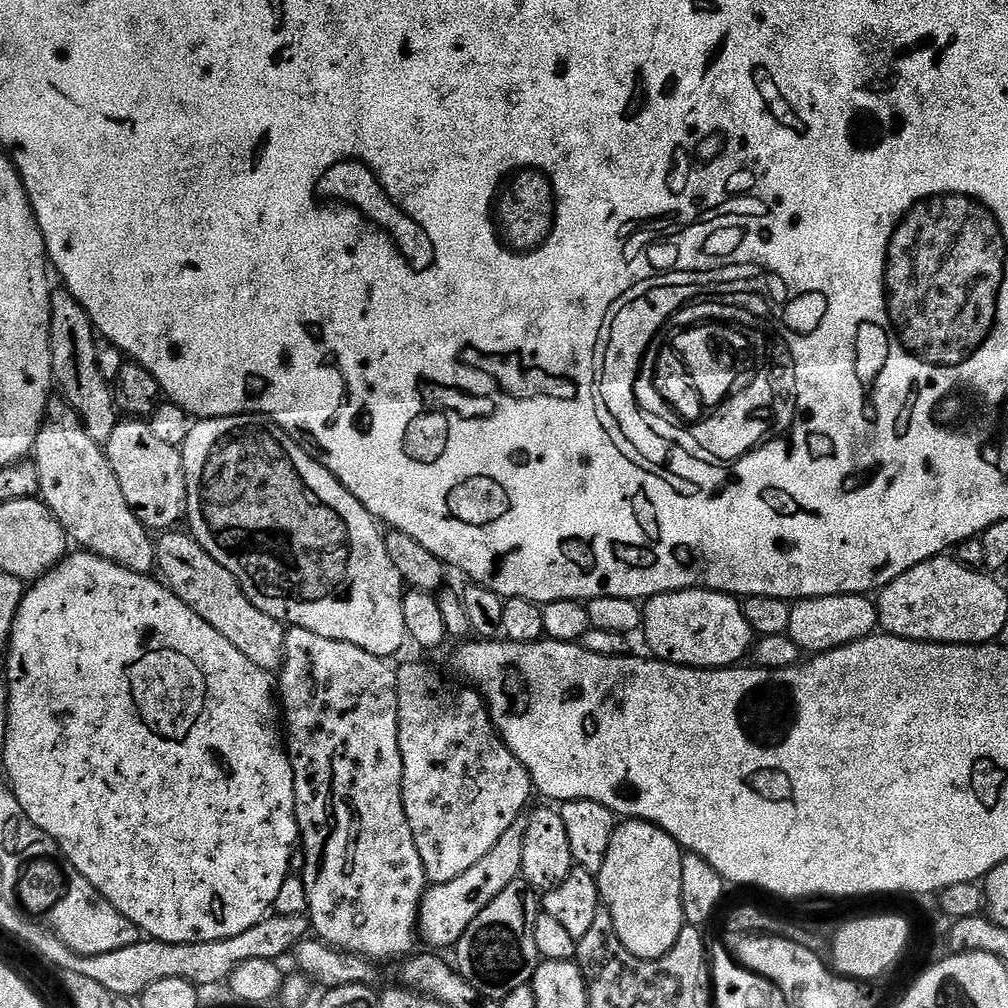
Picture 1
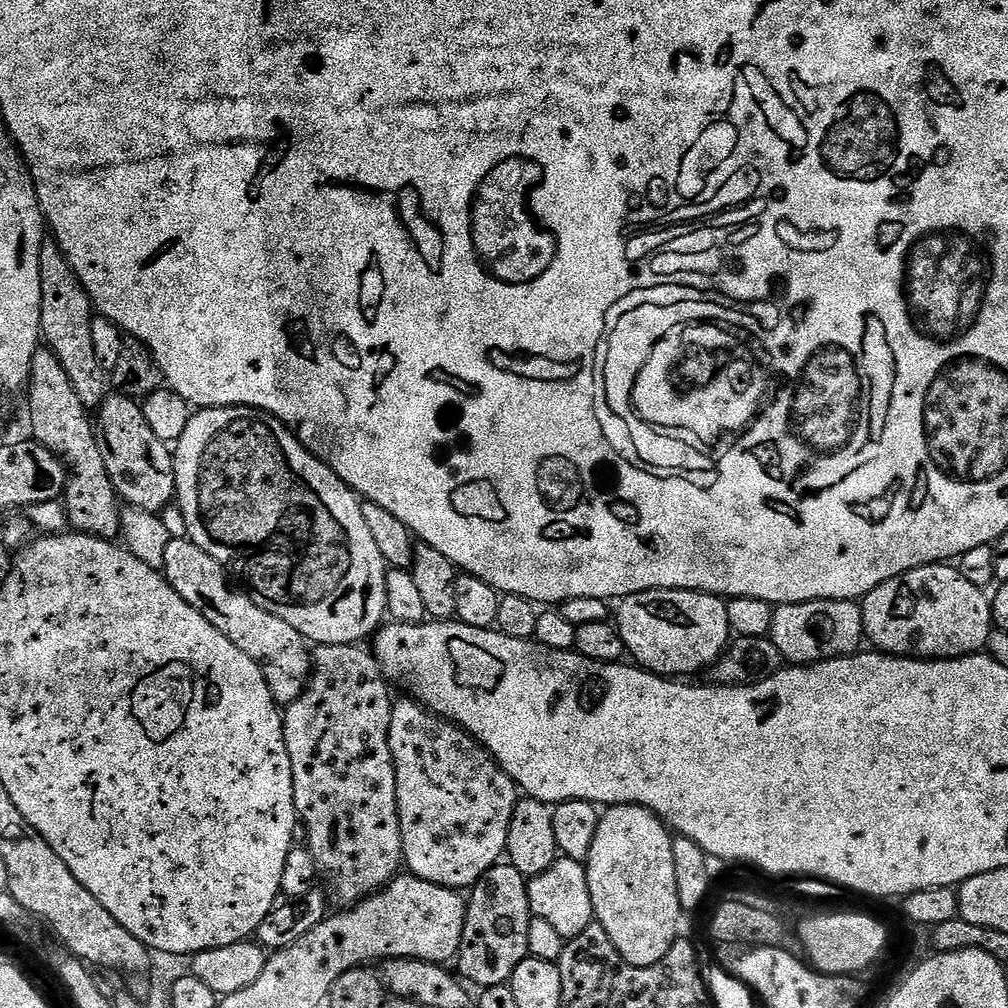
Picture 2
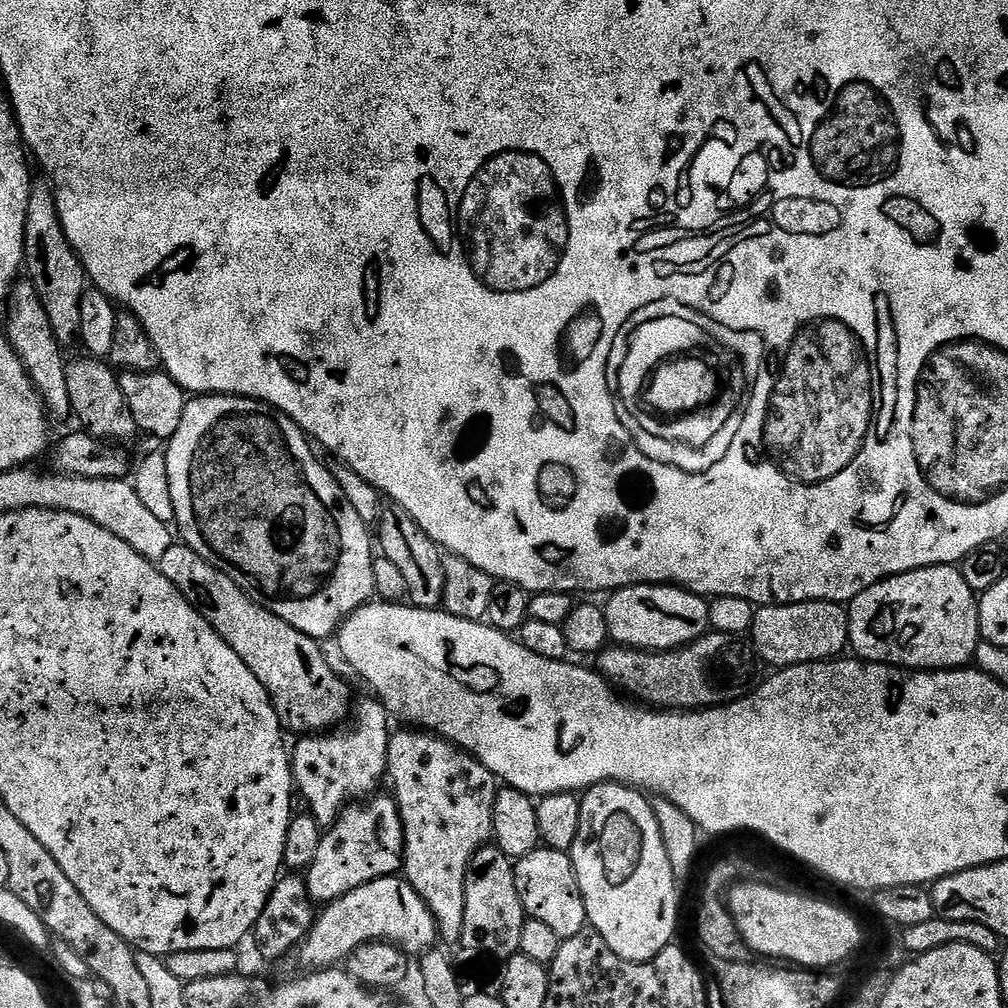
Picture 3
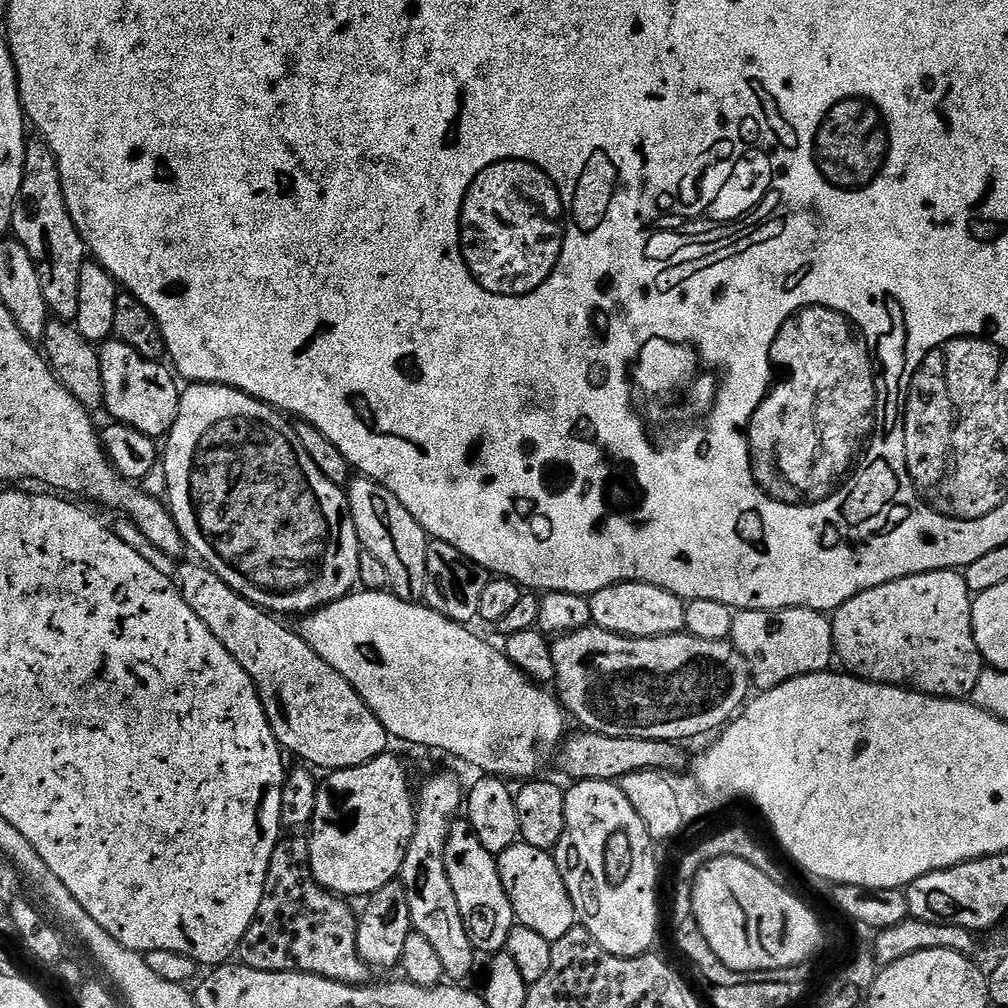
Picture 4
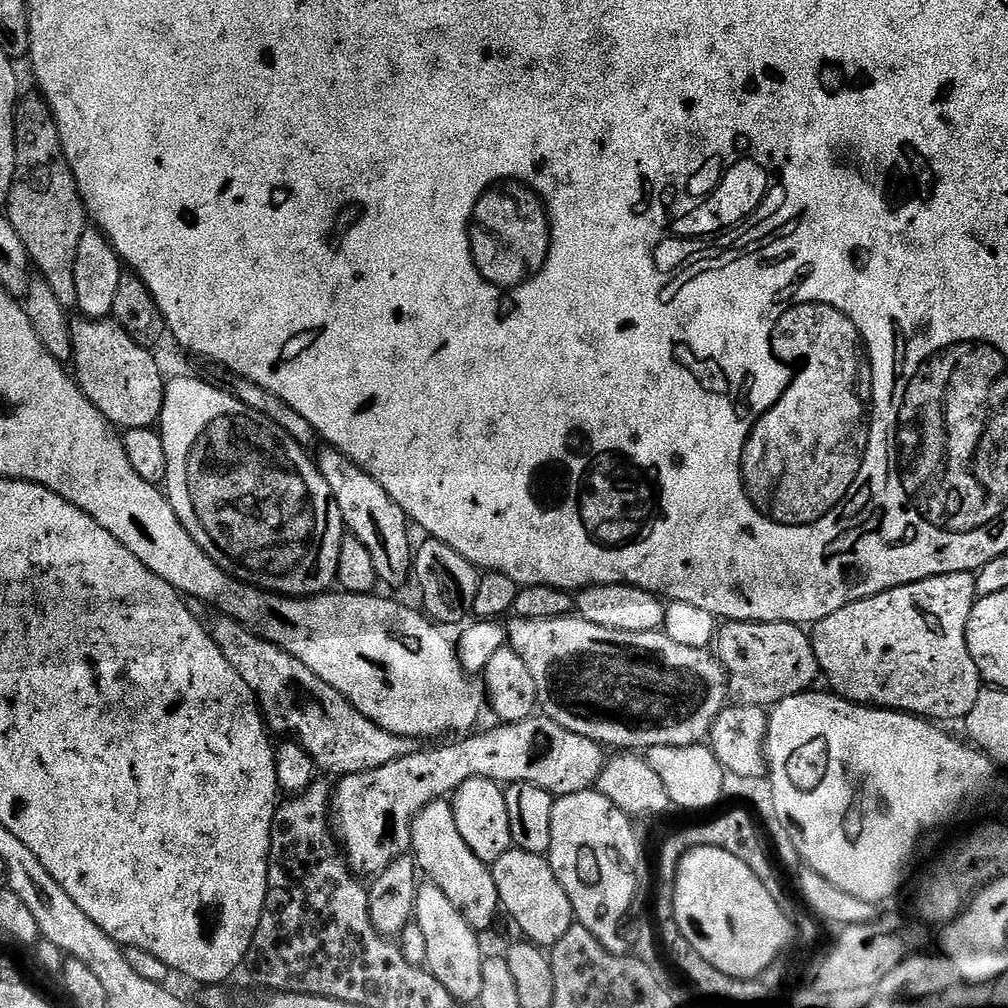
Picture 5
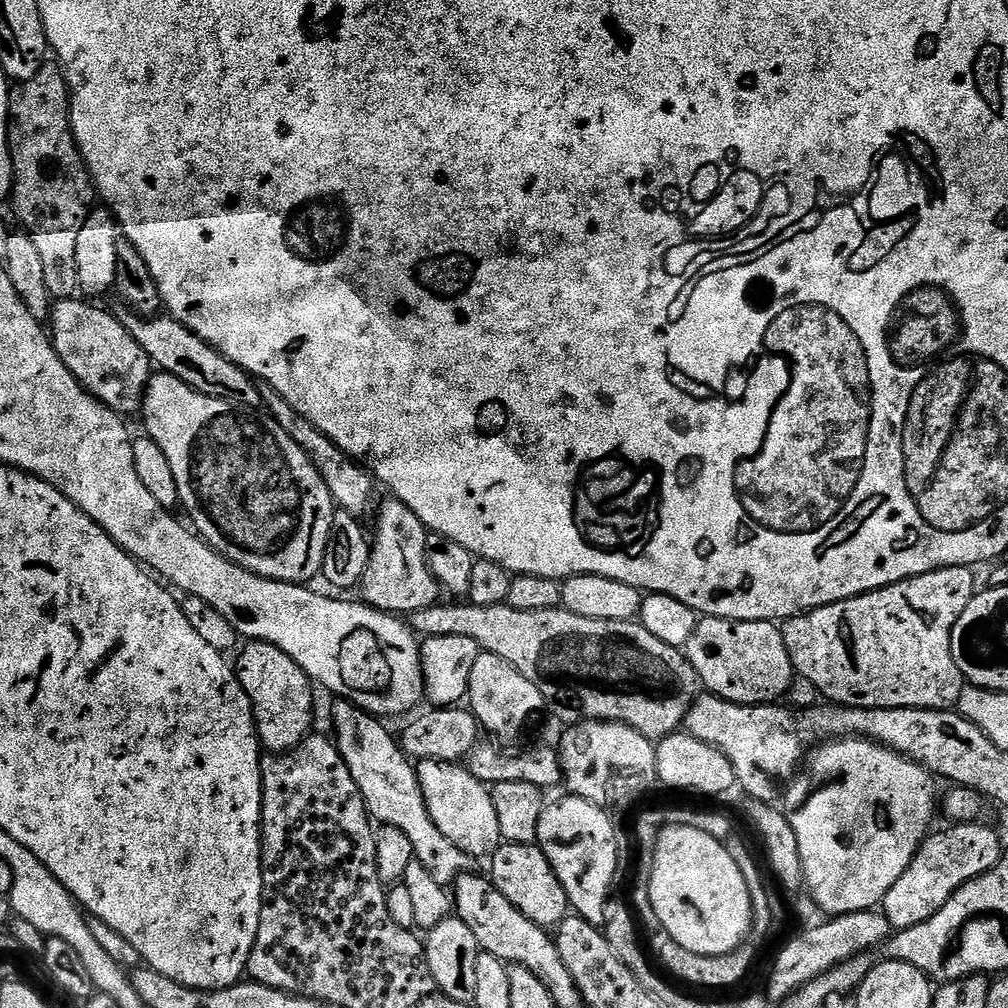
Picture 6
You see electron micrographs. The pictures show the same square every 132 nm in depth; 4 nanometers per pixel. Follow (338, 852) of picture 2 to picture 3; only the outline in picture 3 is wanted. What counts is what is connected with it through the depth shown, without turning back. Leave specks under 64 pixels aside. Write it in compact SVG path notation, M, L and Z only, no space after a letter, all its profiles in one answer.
M369 698L361 704L359 701L347 723L331 734L308 734L297 739L296 749L290 752L292 779L308 803L307 811L321 826L330 826L347 805L363 802L379 789L376 787L388 770L388 723L384 705Z

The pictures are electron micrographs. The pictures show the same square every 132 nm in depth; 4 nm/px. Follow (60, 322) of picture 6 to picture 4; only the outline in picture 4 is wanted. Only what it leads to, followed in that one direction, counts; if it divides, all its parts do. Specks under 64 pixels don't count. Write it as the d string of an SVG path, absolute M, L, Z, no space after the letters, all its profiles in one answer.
M115 338L103 341L98 351L102 366L103 411L109 412L112 415L109 417L117 424L134 426L134 430L142 430L142 434L153 438L167 437L178 418L182 391L181 385L176 385L173 369L159 360L142 358L138 350Z

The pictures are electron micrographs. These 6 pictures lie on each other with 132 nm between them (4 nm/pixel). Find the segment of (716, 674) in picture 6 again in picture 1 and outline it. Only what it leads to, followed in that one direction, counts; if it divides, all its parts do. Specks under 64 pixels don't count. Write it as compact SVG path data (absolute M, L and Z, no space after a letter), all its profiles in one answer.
M864 594L851 596L809 596L792 604L787 635L804 654L819 654L858 642L873 635L880 622L880 610L875 599Z

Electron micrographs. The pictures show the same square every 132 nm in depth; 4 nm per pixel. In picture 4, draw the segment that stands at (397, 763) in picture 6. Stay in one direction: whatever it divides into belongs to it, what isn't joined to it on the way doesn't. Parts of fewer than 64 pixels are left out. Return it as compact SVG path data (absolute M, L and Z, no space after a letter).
M456 822L448 832L444 861L450 886L454 889L454 899L458 902L458 910L462 910L462 922L466 926L472 947L480 954L505 951L510 930L516 927L517 922L510 906L510 898L506 898L506 890L502 890L502 878L498 874L494 853L482 846L467 823Z

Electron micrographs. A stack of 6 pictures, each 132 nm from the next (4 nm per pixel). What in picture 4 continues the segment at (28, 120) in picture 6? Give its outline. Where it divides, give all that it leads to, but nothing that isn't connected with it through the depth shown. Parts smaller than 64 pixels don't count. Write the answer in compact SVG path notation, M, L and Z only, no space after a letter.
M39 138L33 139L26 150L22 190L16 211L12 214L10 232L19 244L26 246L30 258L34 258L49 313L58 320L75 321L86 249L83 238L74 226L74 218L70 218L70 210L62 194L58 162L48 145Z

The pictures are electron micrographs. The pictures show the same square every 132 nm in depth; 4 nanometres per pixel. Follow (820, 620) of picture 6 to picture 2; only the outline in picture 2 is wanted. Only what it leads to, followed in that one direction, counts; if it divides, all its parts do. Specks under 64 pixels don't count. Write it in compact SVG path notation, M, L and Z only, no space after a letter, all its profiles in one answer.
M948 562L923 564L921 568L915 568L906 574L898 574L898 578L882 582L863 597L862 618L867 643L873 649L886 652L890 656L915 656L929 660L949 660L984 652L994 630L989 593L974 586L974 582L966 582L959 567Z

